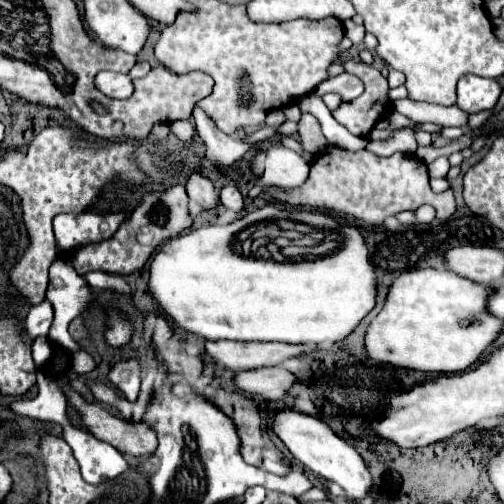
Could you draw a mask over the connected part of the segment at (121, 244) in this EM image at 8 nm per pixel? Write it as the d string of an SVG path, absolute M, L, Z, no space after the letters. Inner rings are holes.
M171 186L167 192L159 194L145 194L141 204L133 210L131 218L127 222L123 222L119 226L119 232L109 238L103 240L99 244L87 244L83 248L79 248L73 256L71 256L71 264L79 274L87 274L93 270L101 270L101 272L113 272L113 274L133 274L133 272L141 272L143 266L147 264L149 256L153 254L153 250L169 240L179 236L183 230L191 228L193 218L189 216L187 210L187 192L183 186Z

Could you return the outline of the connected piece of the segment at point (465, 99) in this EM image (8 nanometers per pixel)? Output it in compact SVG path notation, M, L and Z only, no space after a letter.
M465 74L457 82L457 106L469 114L493 110L503 88L497 80Z

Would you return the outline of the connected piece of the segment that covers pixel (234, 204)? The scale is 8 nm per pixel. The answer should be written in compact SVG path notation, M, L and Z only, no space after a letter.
M223 186L221 190L221 204L233 212L241 212L243 210L243 196L237 190L237 186Z

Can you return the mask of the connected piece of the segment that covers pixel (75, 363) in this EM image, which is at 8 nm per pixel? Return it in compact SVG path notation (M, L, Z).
M79 350L79 352L73 352L71 354L71 369L78 374L85 374L91 372L95 366L93 358L85 352L85 350Z

